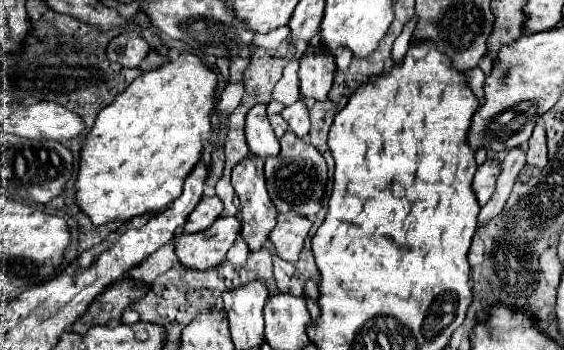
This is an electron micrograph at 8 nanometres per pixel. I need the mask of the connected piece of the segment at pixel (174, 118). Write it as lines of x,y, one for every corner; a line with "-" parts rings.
181,52
161,68
143,72
113,104
99,112
95,126
83,142
79,178
75,184
77,204
95,226
109,220
129,220
151,210
163,210
179,198
185,178
201,160
205,148
203,140
213,130
211,116
217,104
217,84
217,74
199,56

